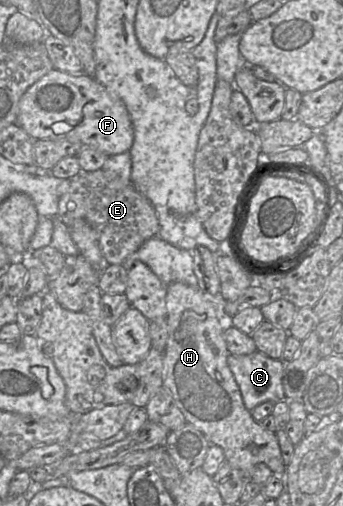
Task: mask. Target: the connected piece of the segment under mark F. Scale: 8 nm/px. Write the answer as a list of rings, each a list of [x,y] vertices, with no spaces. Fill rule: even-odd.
[[[54,68],[22,95],[16,124],[33,140],[67,140],[107,156],[129,152],[134,141],[130,115],[119,98],[92,76],[85,73],[71,75]],[[59,122],[68,123],[72,129],[67,133],[54,133],[51,125]]]

